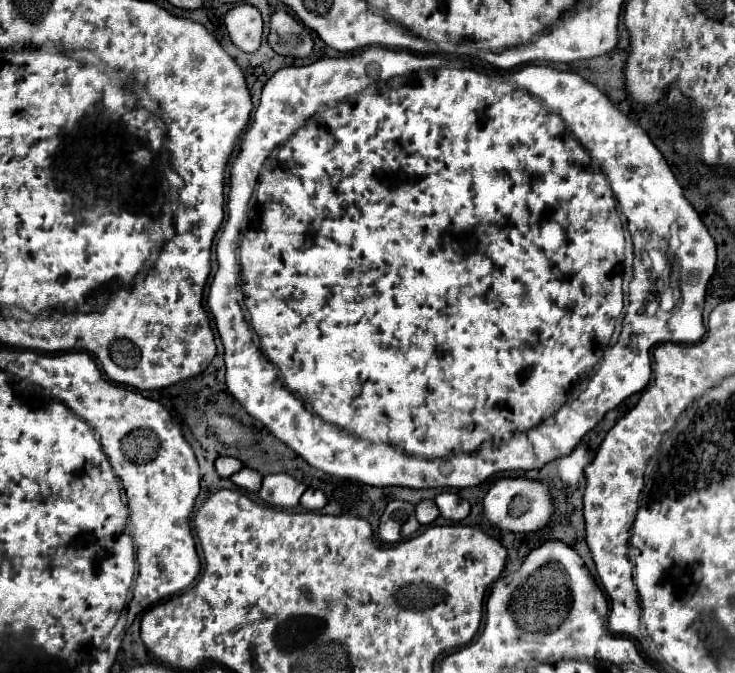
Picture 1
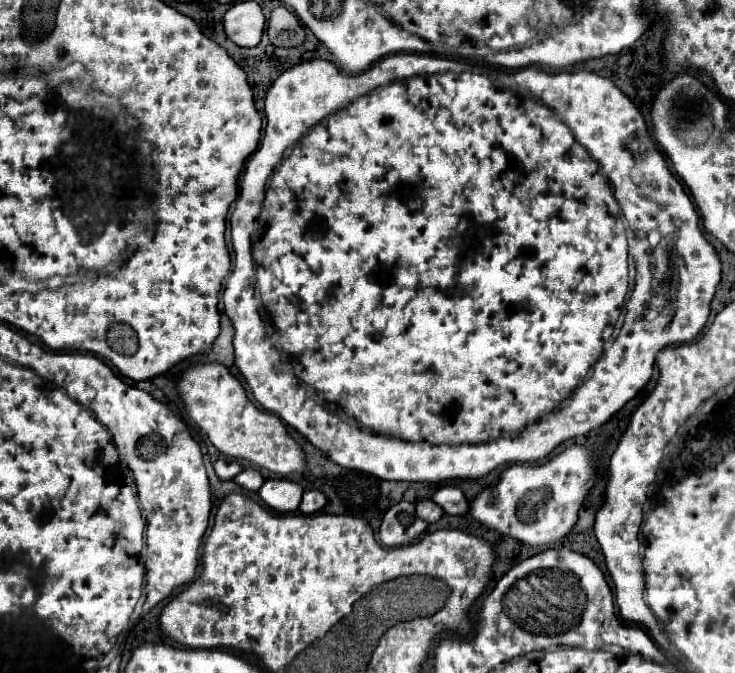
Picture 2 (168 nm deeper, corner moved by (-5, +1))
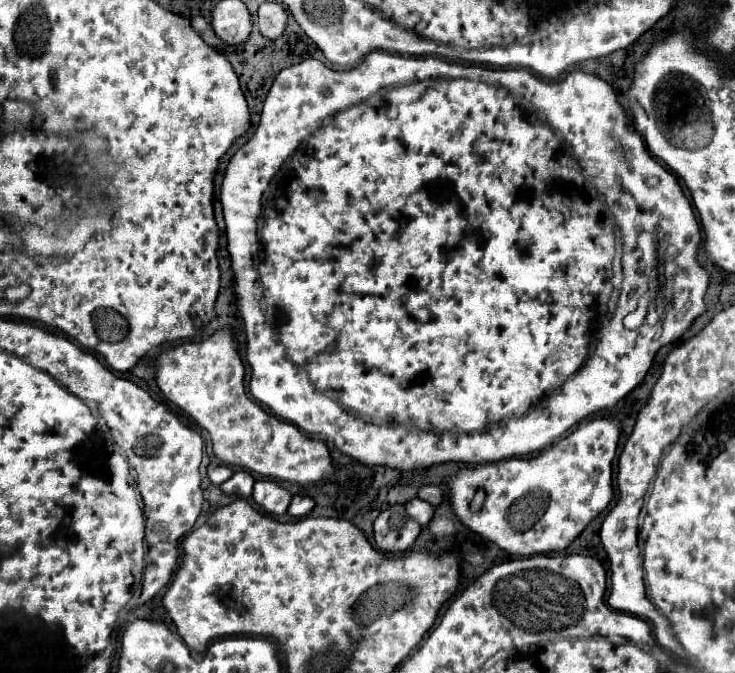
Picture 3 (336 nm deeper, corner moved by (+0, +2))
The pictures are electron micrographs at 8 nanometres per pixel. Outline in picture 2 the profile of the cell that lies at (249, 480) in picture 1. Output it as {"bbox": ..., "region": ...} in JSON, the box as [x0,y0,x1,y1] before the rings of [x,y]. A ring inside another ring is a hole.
{"bbox":[234,470,264,492],"region":[[[242,470],[236,478],[234,478],[236,484],[240,484],[242,488],[250,490],[250,492],[258,492],[260,486],[264,484],[264,478],[258,470]]]}

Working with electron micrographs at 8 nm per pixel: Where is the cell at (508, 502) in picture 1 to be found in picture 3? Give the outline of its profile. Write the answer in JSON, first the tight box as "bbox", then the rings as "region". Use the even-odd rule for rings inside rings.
{"bbox":[451,419,619,557],"region":[[[591,419],[535,457],[461,469],[451,481],[451,507],[471,531],[511,555],[529,557],[561,551],[609,505],[613,497],[611,461],[619,435],[619,421]],[[479,487],[485,491],[485,501],[481,507],[473,507]]]}

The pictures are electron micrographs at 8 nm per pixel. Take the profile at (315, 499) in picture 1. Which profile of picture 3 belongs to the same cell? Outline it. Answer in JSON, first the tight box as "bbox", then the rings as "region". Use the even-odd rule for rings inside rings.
{"bbox":[289,495,315,517],"region":[[[295,495],[291,505],[289,505],[289,515],[293,515],[293,517],[305,517],[313,509],[313,505],[315,505],[315,501],[311,497],[307,497],[307,495]]]}

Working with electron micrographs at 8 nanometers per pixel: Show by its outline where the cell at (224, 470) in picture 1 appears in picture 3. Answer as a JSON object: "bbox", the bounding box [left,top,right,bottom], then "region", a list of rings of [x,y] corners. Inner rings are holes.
{"bbox":[207,463,233,485],"region":[[[211,463],[211,465],[207,467],[207,473],[209,473],[209,479],[211,479],[215,485],[221,485],[223,481],[227,481],[227,479],[233,475],[233,471],[231,471],[227,465],[215,465],[215,463]]]}

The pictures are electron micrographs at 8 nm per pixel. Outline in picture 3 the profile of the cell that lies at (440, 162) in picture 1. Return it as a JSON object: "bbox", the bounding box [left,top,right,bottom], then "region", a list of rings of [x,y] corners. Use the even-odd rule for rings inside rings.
{"bbox":[221,51,709,471],"region":[[[385,51],[369,53],[359,67],[349,69],[349,71],[331,71],[329,67],[325,67],[325,63],[321,63],[317,59],[301,61],[297,65],[283,69],[277,75],[273,87],[267,93],[257,131],[243,147],[237,149],[237,153],[229,161],[227,173],[225,173],[223,185],[221,185],[221,205],[223,205],[225,223],[227,223],[227,239],[229,239],[227,251],[231,255],[231,269],[233,269],[233,281],[235,281],[235,305],[237,305],[239,317],[243,321],[243,331],[245,331],[245,359],[253,369],[249,384],[250,394],[259,403],[263,403],[273,415],[297,425],[305,433],[323,435],[325,439],[333,441],[341,453],[357,459],[363,465],[379,465],[379,467],[389,467],[389,469],[399,469],[399,471],[415,471],[415,469],[425,469],[425,467],[433,467],[433,465],[449,463],[449,461],[451,463],[481,465],[481,463],[495,463],[495,461],[503,461],[503,459],[511,459],[511,457],[523,457],[523,455],[543,451],[545,447],[559,441],[563,437],[563,433],[567,433],[581,419],[595,415],[595,413],[601,413],[607,407],[613,407],[619,399],[623,399],[627,393],[631,393],[645,379],[645,373],[649,371],[655,353],[663,345],[675,343],[691,327],[691,323],[705,311],[703,297],[705,297],[705,291],[709,287],[709,273],[705,271],[705,267],[701,267],[701,263],[697,259],[699,245],[701,245],[701,233],[699,233],[699,225],[697,225],[697,219],[693,215],[693,207],[691,207],[689,199],[685,199],[685,193],[683,193],[681,185],[677,183],[677,179],[647,151],[643,137],[631,127],[627,113],[621,107],[621,103],[617,101],[613,87],[609,83],[605,83],[603,79],[599,79],[597,75],[589,75],[583,71],[571,71],[563,79],[547,81],[541,77],[535,77],[527,69],[489,69],[489,67],[479,67],[479,65],[461,65],[461,63],[445,61],[439,57],[405,57],[405,55],[385,53]],[[425,77],[481,77],[481,81],[425,79]],[[421,79],[425,79],[425,81],[421,81]],[[401,81],[415,81],[415,83],[401,85]],[[483,81],[497,81],[497,85],[501,85],[501,87],[489,85]],[[389,85],[401,85],[401,87],[393,87],[391,91],[377,93],[377,89],[383,89]],[[503,87],[509,89],[511,93],[505,91]],[[373,93],[377,93],[377,95],[373,95]],[[365,97],[369,97],[369,99],[365,101]],[[345,107],[349,107],[349,109],[345,109]],[[341,109],[345,109],[345,111],[341,111]],[[335,111],[341,111],[341,113],[335,115]],[[537,112],[545,113],[545,119],[541,119]],[[323,123],[329,123],[329,125],[323,125]],[[547,124],[553,125],[553,129],[557,129],[557,133],[561,133],[565,137],[565,141],[569,141],[569,147],[573,149],[573,155],[581,161],[581,165],[569,153],[569,147],[565,145],[565,141],[557,133],[553,133],[553,129]],[[319,125],[323,125],[323,127],[317,129]],[[297,145],[299,145],[299,149],[297,149]],[[287,157],[291,157],[291,159],[283,165],[283,161]],[[451,165],[457,165],[457,167],[451,167]],[[581,167],[585,169],[585,175],[583,175]],[[277,169],[281,169],[281,171],[277,173]],[[459,171],[463,173],[463,177],[461,177],[459,187],[455,189],[457,199],[453,197],[453,193],[451,195],[445,193],[443,197],[433,197],[429,187],[437,179],[453,181],[459,175]],[[273,173],[277,173],[277,175],[273,177]],[[585,177],[589,177],[589,181],[593,181],[593,185],[597,185],[597,191],[603,195],[606,209],[611,211],[610,219],[605,215],[603,201],[599,199],[597,191],[589,185],[589,181]],[[265,185],[269,185],[266,190]],[[269,191],[275,191],[273,201],[267,201]],[[261,193],[263,193],[262,199]],[[257,213],[261,213],[258,219],[258,233]],[[651,229],[655,229],[657,232],[657,269],[658,278],[661,281],[656,296],[656,304],[658,307],[658,297],[665,295],[661,291],[663,289],[661,275],[669,275],[669,273],[663,273],[665,241],[667,241],[667,233],[669,233],[669,239],[671,239],[669,245],[673,247],[673,297],[675,297],[674,300],[673,297],[669,297],[669,301],[674,302],[675,310],[665,316],[660,316],[657,325],[653,325],[653,327],[643,323],[639,329],[629,331],[623,327],[623,317],[627,315],[625,305],[629,305],[629,301],[633,301],[633,293],[623,291],[609,327],[603,331],[603,337],[601,337],[597,349],[593,351],[593,355],[589,357],[589,361],[585,361],[589,355],[589,337],[591,337],[591,329],[587,329],[587,319],[595,319],[599,315],[599,309],[609,303],[611,293],[613,293],[611,279],[622,275],[621,258],[623,251],[625,251],[623,261],[625,261],[625,271],[627,271],[625,275],[631,277],[629,271],[635,271],[633,269],[635,259],[629,259],[629,255],[637,247],[639,233],[651,232]],[[616,231],[620,231],[623,242],[620,237],[616,241]],[[373,239],[383,241],[383,243],[379,243],[377,249],[369,247],[369,245],[373,245],[371,243]],[[255,263],[258,263],[257,267],[255,267]],[[257,282],[260,285],[257,285]],[[261,290],[263,291],[262,297],[265,299],[265,315],[267,317],[263,315],[260,305]],[[267,319],[271,325],[267,323]],[[277,335],[279,335],[279,339]],[[297,365],[303,367],[309,373],[309,377],[305,377],[303,369],[297,369]],[[311,383],[327,397],[321,397],[321,393],[317,393],[317,389],[313,389]],[[549,393],[553,393],[553,395],[549,397]],[[329,399],[337,401],[339,405],[333,405],[333,401],[329,401]],[[345,409],[349,409],[349,411],[353,411],[365,419],[359,419],[359,417],[347,413]],[[523,413],[525,413],[525,417],[519,417]],[[511,417],[513,417],[513,421],[507,421],[501,427],[483,431],[489,423],[499,423],[499,421],[505,421]],[[413,425],[421,431],[435,431],[435,433],[417,433],[417,429],[415,431],[405,429],[405,427],[413,427]],[[471,431],[481,431],[481,433],[471,433]]]}

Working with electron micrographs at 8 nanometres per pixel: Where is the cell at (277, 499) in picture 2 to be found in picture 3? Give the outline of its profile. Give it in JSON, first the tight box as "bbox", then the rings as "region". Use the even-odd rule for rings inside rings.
{"bbox":[253,479,293,515],"region":[[[267,479],[255,481],[253,501],[257,505],[261,505],[267,513],[273,513],[273,515],[287,513],[287,507],[289,507],[291,499],[293,499],[293,495],[287,489],[283,489],[279,483],[267,481]]]}

